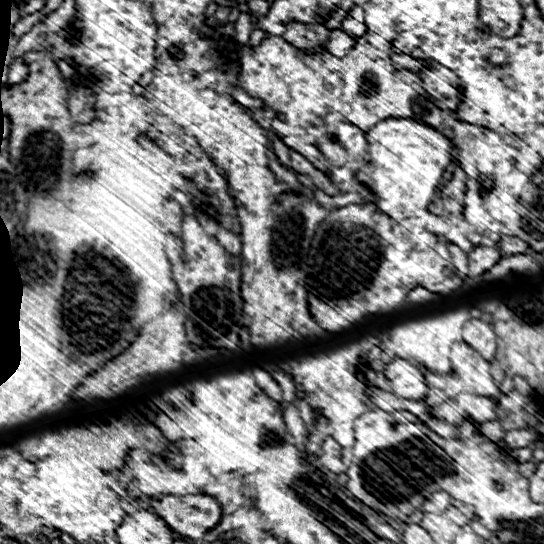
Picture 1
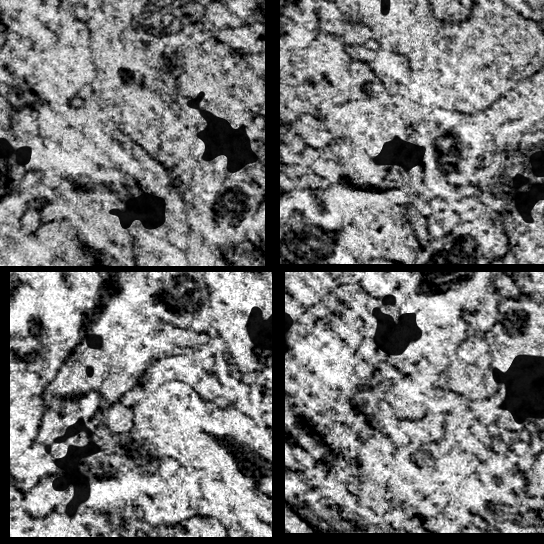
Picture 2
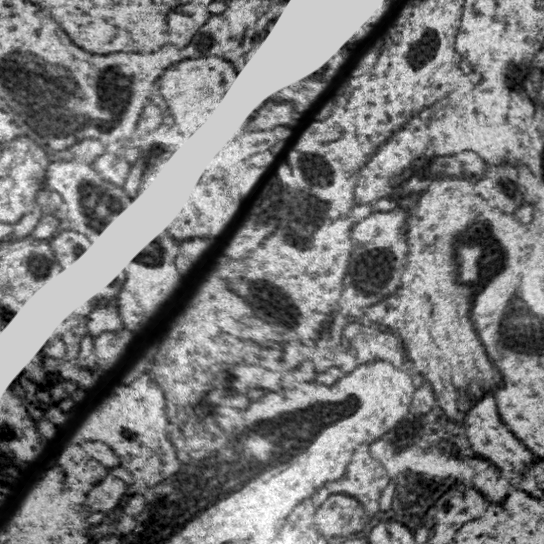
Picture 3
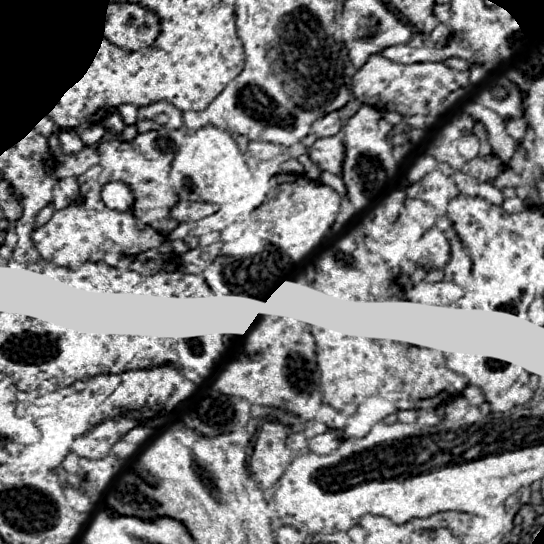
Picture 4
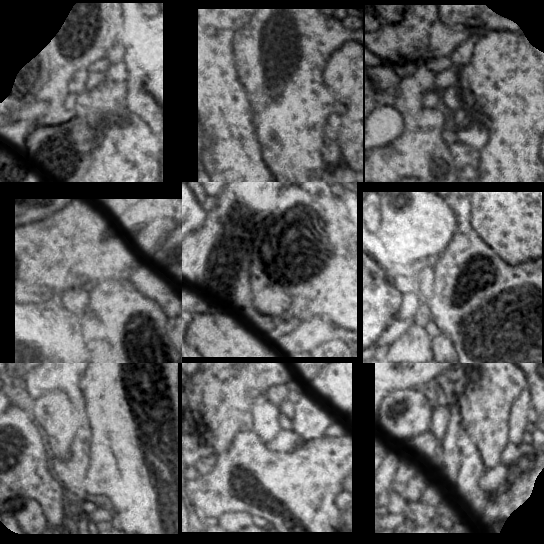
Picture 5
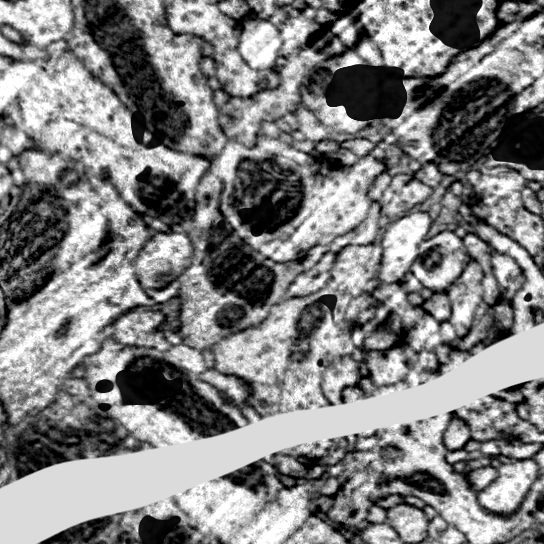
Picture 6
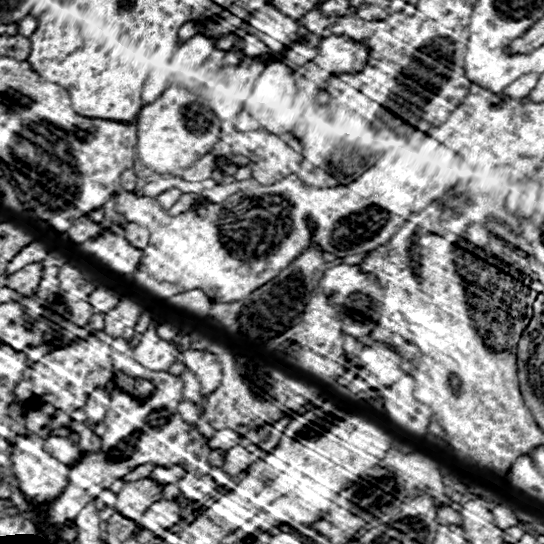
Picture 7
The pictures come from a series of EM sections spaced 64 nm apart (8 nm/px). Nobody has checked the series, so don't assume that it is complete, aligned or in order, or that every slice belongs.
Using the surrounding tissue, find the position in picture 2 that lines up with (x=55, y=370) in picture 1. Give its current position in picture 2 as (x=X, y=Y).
(x=28, y=371)

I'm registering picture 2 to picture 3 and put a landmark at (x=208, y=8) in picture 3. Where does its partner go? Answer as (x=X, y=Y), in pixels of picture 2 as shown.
(x=367, y=54)

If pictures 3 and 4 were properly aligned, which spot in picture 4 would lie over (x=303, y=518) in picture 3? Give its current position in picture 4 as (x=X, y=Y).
(x=453, y=523)

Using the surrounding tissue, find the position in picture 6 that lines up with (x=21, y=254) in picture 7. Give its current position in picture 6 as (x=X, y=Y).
(x=517, y=245)

